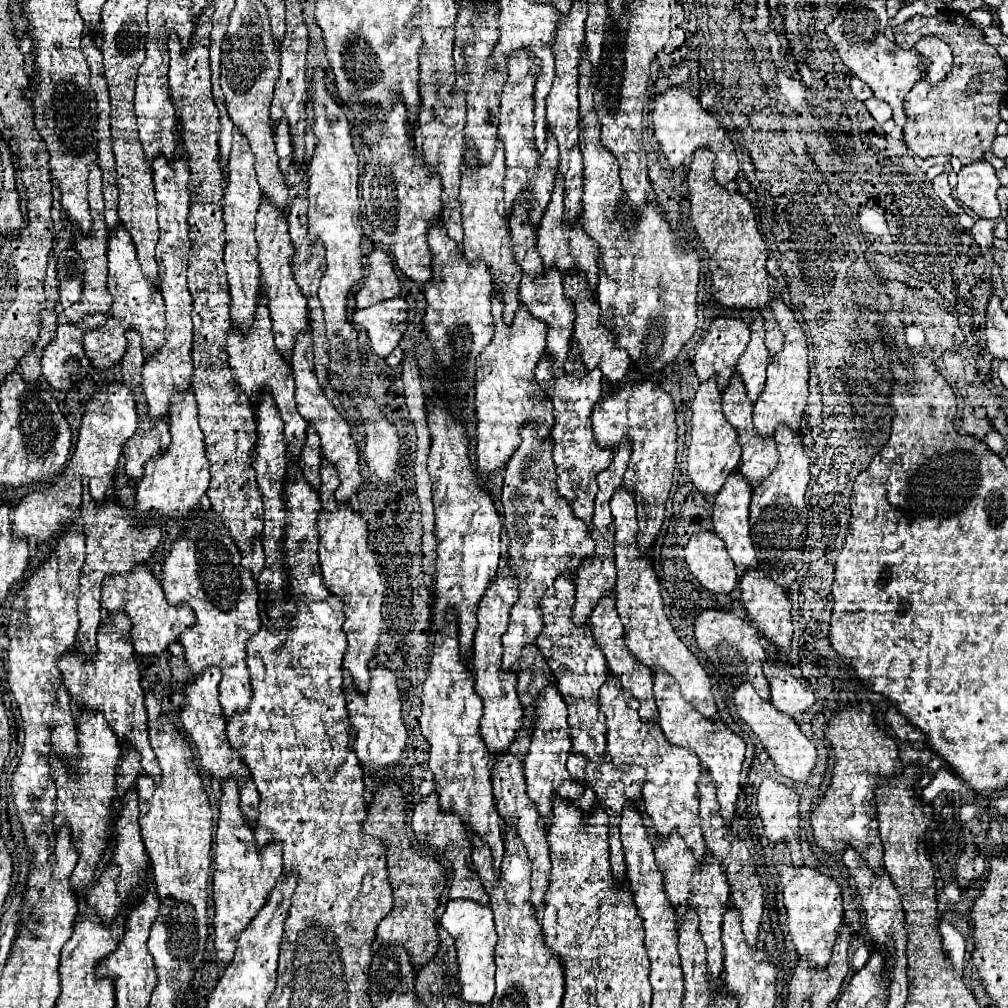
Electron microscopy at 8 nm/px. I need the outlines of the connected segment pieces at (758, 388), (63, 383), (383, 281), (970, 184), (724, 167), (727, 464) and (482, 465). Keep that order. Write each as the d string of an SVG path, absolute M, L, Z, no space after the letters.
M757 315L755 321L751 323L751 341L745 349L745 353L741 355L739 363L735 365L735 371L739 373L739 377L743 379L747 397L751 399L751 403L757 401L757 397L761 395L761 391L765 389L765 369L769 365L769 353L765 349L765 329L763 329L763 317Z
M97 313L97 315L89 315L85 317L83 321L79 323L63 323L57 327L55 331L55 341L51 345L45 347L43 351L43 359L41 359L41 365L43 365L43 377L45 381L51 385L51 389L55 391L69 391L71 387L75 387L81 379L87 377L89 373L89 359L85 357L85 349L83 349L83 337L89 329L97 329L101 325L105 325L107 321L107 315L103 313Z
M373 249L373 253L367 257L367 269L361 279L361 287L355 293L355 307L371 307L383 299L397 297L399 291L401 285L389 255L381 249Z
M985 159L961 167L957 179L959 183L955 191L957 199L961 199L963 205L971 207L979 217L985 219L999 217L999 201L995 193L1001 183L995 175L995 169Z
M669 89L665 93L661 93L655 99L655 107L653 107L653 129L655 129L655 137L659 141L659 147L665 155L665 161L671 169L683 167L687 165L687 161L693 157L693 153L701 147L709 149L715 153L715 181L725 187L727 183L731 183L739 171L739 161L735 155L735 147L733 141L729 139L729 135L725 133L725 129L719 125L719 121L705 111L699 105L699 99L693 97L691 93L685 93L683 89Z
M717 377L701 383L697 395L691 403L691 443L687 449L687 473L693 479L693 485L699 493L717 495L725 479L737 469L741 447L737 443L735 429L727 423L721 411L721 393L715 387Z
M493 297L495 335L487 349L477 357L477 387L475 387L475 415L477 415L477 475L487 479L497 469L505 467L509 457L521 443L519 431L535 423L535 435L547 441L553 427L553 407L549 399L539 395L533 369L545 351L547 325L541 319L531 317L527 309L519 307L511 325L505 325L501 317L501 299Z

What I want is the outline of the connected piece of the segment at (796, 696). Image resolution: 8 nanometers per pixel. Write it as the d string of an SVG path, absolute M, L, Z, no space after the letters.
M767 659L763 673L771 685L771 705L777 711L797 719L815 703L813 693L807 691L779 661Z

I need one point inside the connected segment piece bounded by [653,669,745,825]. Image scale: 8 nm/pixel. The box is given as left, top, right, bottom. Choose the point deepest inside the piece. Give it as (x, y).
(720, 751)

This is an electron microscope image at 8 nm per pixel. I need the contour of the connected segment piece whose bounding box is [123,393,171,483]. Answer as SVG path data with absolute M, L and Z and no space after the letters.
M137 395L137 415L139 415L139 427L135 435L125 443L123 455L125 455L125 473L131 483L137 483L137 479L143 477L145 463L149 459L155 459L165 453L165 449L171 443L169 425L165 421L153 423L149 415L145 413L145 397Z

